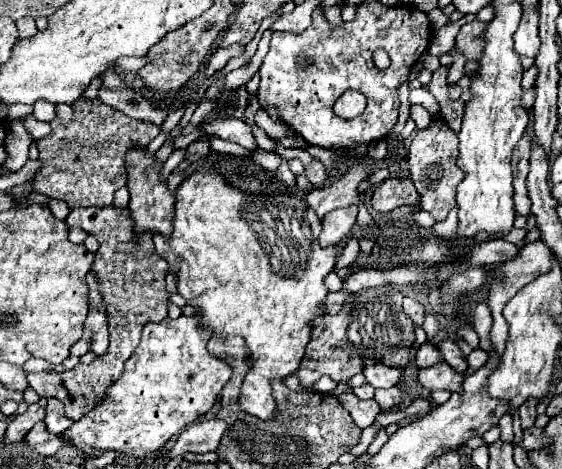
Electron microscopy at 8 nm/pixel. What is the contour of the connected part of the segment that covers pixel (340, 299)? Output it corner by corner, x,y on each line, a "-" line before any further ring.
343,290
339,292
331,292
327,296
327,314
337,314
343,308
343,302
349,298
349,294
345,294

